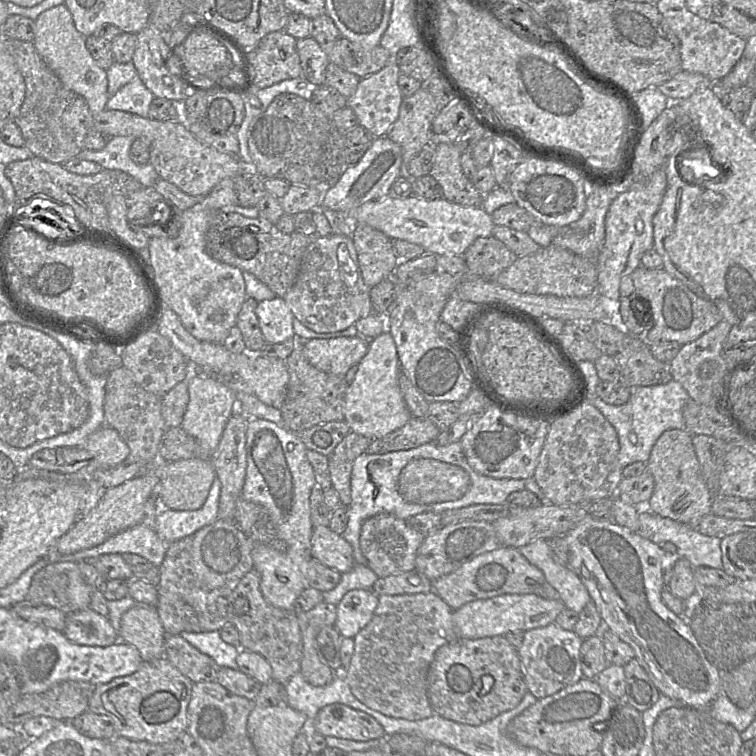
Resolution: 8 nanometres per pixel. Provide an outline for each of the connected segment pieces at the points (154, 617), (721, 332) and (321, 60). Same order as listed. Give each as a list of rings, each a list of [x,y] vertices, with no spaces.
[[[136,603],[121,617],[118,639],[136,648],[144,661],[164,657],[165,635],[154,606]]]
[[[722,320],[695,341],[681,345],[678,354],[669,363],[672,378],[681,384],[689,397],[698,404],[715,406],[722,379],[730,366],[723,356],[723,345],[731,328],[729,322]]]
[[[312,37],[296,39],[296,49],[300,59],[302,77],[317,86],[323,85],[328,66],[328,55]]]

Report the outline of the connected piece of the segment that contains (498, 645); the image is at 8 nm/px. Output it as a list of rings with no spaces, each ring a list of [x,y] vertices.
[[[505,636],[457,638],[441,646],[430,664],[427,683],[435,714],[471,726],[515,708],[528,691],[518,649]]]

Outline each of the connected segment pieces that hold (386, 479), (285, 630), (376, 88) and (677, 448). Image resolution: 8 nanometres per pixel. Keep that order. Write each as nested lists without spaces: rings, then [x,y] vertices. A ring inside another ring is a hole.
[[[429,442],[409,450],[392,451],[385,454],[358,456],[352,466],[351,503],[346,507],[347,526],[343,538],[352,546],[355,564],[346,573],[341,573],[338,585],[323,592],[324,601],[338,605],[344,595],[355,589],[371,590],[379,578],[367,566],[360,548],[361,527],[365,520],[378,514],[391,514],[406,520],[423,512],[442,513],[475,504],[503,504],[512,492],[527,489],[539,500],[546,502],[535,479],[498,479],[475,472],[467,462],[460,442],[439,446]]]
[[[255,569],[242,577],[230,595],[227,623],[237,629],[241,649],[258,653],[268,661],[273,681],[285,684],[300,671],[302,638],[297,615],[292,610],[277,608],[264,599],[260,591],[260,575]]]
[[[390,62],[380,71],[361,78],[356,91],[347,98],[347,107],[355,113],[358,124],[365,128],[373,138],[386,136],[398,118],[403,100],[398,86],[400,73],[396,62]]]
[[[686,430],[664,431],[654,444],[647,461],[647,471],[655,482],[650,497],[650,512],[681,523],[697,522],[711,513],[713,495],[702,477],[692,436]]]

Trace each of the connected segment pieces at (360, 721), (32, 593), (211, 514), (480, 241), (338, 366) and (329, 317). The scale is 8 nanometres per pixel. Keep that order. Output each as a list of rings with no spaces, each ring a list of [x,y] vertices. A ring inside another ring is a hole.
[[[341,703],[321,708],[309,728],[324,737],[359,742],[386,736],[383,726],[372,716]]]
[[[54,562],[39,570],[32,578],[27,600],[57,608],[64,613],[71,613],[89,608],[91,593],[94,590],[89,586],[75,562]]]
[[[220,479],[213,480],[204,504],[197,510],[178,511],[160,508],[153,518],[153,528],[159,538],[167,545],[182,539],[218,518]]]
[[[489,236],[477,238],[467,248],[463,258],[471,276],[495,280],[517,257],[501,241]]]
[[[359,333],[352,337],[331,339],[310,339],[305,341],[305,355],[308,361],[317,369],[337,377],[345,377],[347,371],[358,365],[368,351],[369,342]]]
[[[333,233],[321,238],[311,237],[298,277],[283,298],[294,316],[317,333],[345,330],[372,314],[370,288],[362,278],[352,238]]]

